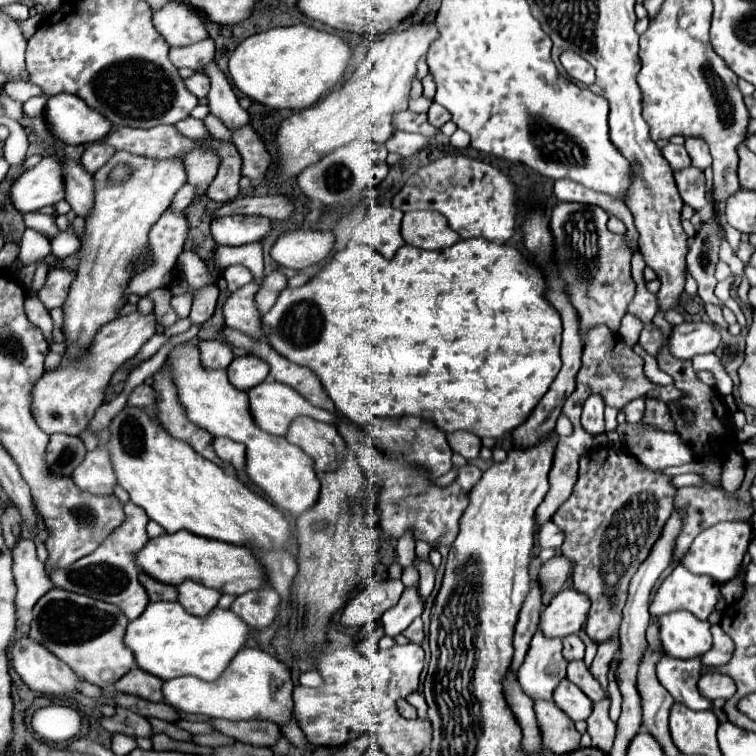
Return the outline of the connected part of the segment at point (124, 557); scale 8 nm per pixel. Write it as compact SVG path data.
M131 501L125 503L123 507L125 511L125 523L121 527L117 527L117 531L113 531L105 543L101 543L101 547L97 547L97 551L93 551L87 557L81 557L79 561L75 561L71 567L67 569L51 569L51 581L55 587L73 591L73 593L81 593L105 603L113 603L117 607L121 607L121 611L125 613L125 617L129 621L137 619L143 609L147 607L149 599L145 595L145 589L139 583L139 571L133 565L135 559L135 551L139 551L145 543L147 543L147 515L145 511L141 511L137 505L133 505Z

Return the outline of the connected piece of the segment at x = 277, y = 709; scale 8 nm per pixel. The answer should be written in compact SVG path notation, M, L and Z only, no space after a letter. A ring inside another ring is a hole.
M241 649L217 681L201 681L193 675L175 677L163 683L165 703L185 713L201 713L223 719L273 719L283 725L293 709L293 681L289 669L277 657L259 649Z

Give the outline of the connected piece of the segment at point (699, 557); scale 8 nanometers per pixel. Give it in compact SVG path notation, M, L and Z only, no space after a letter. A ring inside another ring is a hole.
M729 521L729 523L717 523L705 531L701 531L695 541L691 543L689 551L683 555L681 565L695 573L695 575L709 575L719 583L731 581L735 577L735 571L739 563L743 561L743 555L747 551L751 539L751 527L747 521Z

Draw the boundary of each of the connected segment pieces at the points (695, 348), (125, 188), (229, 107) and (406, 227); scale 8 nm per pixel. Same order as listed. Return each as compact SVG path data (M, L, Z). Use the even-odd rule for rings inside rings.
M683 321L669 333L667 347L677 359L693 359L701 353L713 353L719 345L719 331L703 321Z
M117 151L107 165L103 165L95 175L95 207L85 219L85 239L81 243L81 265L77 269L77 279L69 291L63 305L65 321L63 333L67 337L67 353L77 355L89 347L93 335L109 321L113 321L123 307L123 291L131 279L131 261L145 253L147 233L153 223L171 205L175 193L187 183L185 161L173 159L149 159L137 157L127 151ZM119 163L131 169L125 181L109 181L109 173Z
M215 61L203 73L207 73L211 77L211 91L207 95L211 115L221 119L229 131L249 125L251 123L249 113L245 109L241 109L241 105L237 103L237 97L231 89L227 77L217 69Z
M409 211L401 221L401 237L421 249L445 249L457 243L457 233L437 211Z

